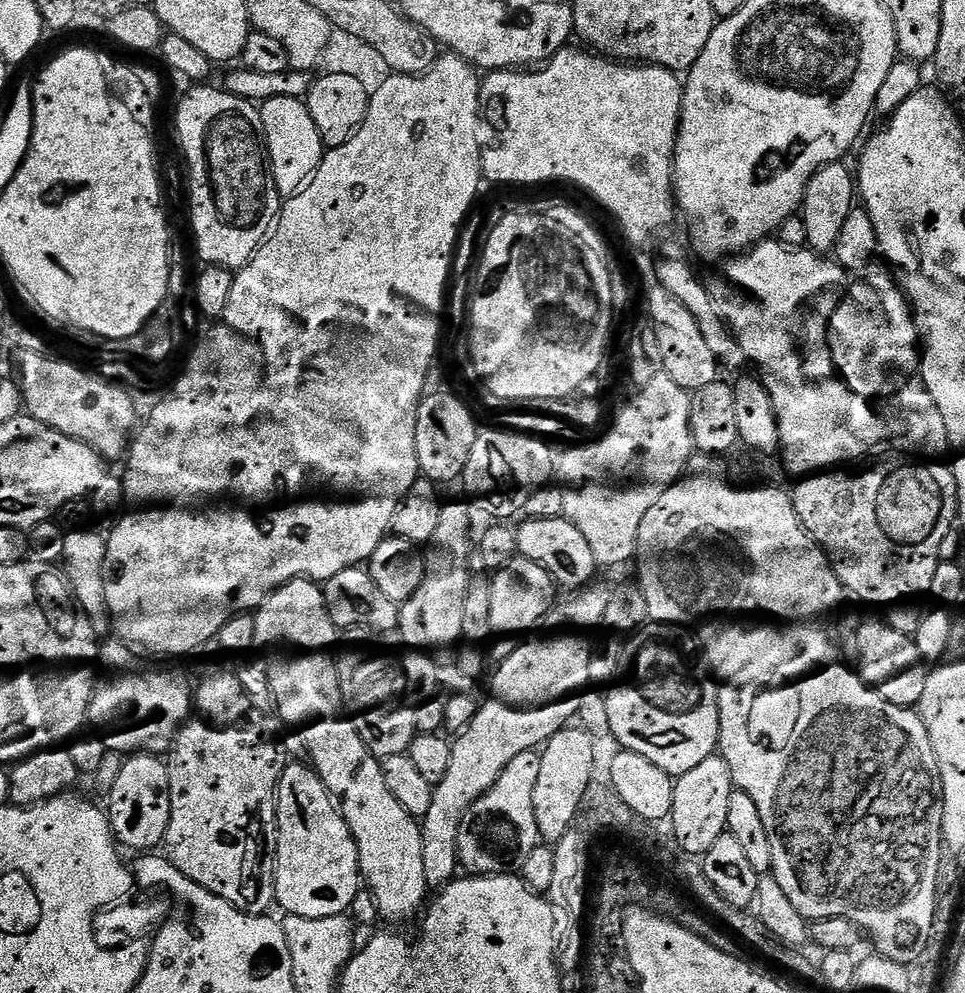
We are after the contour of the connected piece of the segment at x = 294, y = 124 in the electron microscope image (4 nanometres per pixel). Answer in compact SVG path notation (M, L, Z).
M274 96L259 105L260 115L264 118L264 138L266 155L272 169L272 177L281 197L291 198L303 192L318 166L324 161L325 146L310 118L307 103L293 96Z

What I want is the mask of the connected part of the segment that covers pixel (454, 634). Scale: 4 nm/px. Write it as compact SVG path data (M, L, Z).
M445 503L440 509L438 518L438 530L430 542L432 553L427 553L425 559L425 572L422 586L424 592L415 591L410 599L404 605L401 605L397 615L397 629L400 628L400 634L403 640L408 644L409 649L428 652L430 648L446 648L457 641L460 642L463 637L464 624L464 606L466 605L467 590L470 582L468 543L472 536L468 531L472 528L472 516L468 513L468 508L464 504Z

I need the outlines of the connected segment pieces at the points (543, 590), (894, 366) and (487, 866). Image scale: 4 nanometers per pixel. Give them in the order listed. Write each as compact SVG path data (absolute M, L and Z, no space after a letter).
M513 557L508 568L501 569L492 580L491 626L495 635L502 635L494 648L498 660L503 660L518 647L510 636L516 636L532 629L548 612L556 600L558 586L544 567L532 559Z
M856 284L852 289L849 287L837 303L828 324L828 345L840 379L854 394L863 396L869 402L875 401L875 396L891 397L899 392L903 384L917 375L920 367L922 341L916 327L916 317L912 315L907 296L899 287L891 287L879 288L876 284Z
M535 751L524 752L500 776L481 800L477 800L460 828L460 864L469 864L476 874L516 874L530 864L532 851L538 847L540 831L534 810L534 788L538 786L540 762Z

